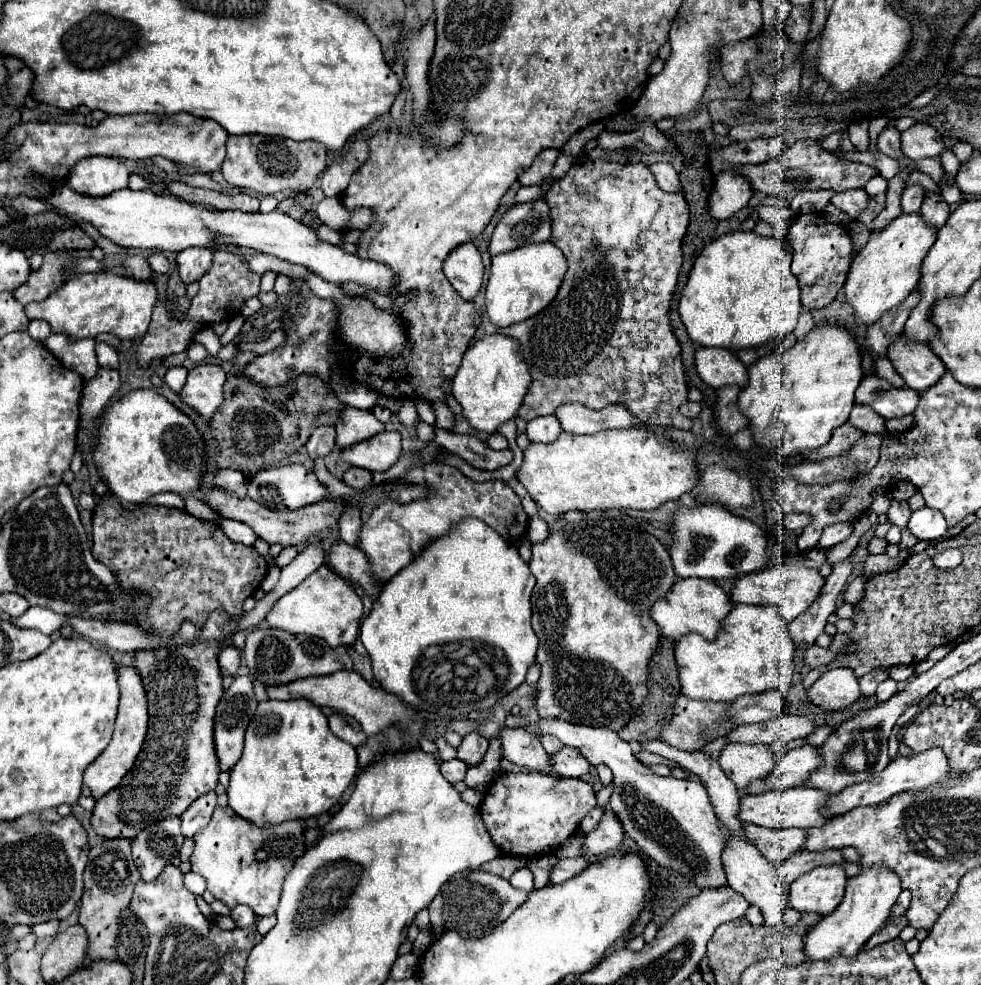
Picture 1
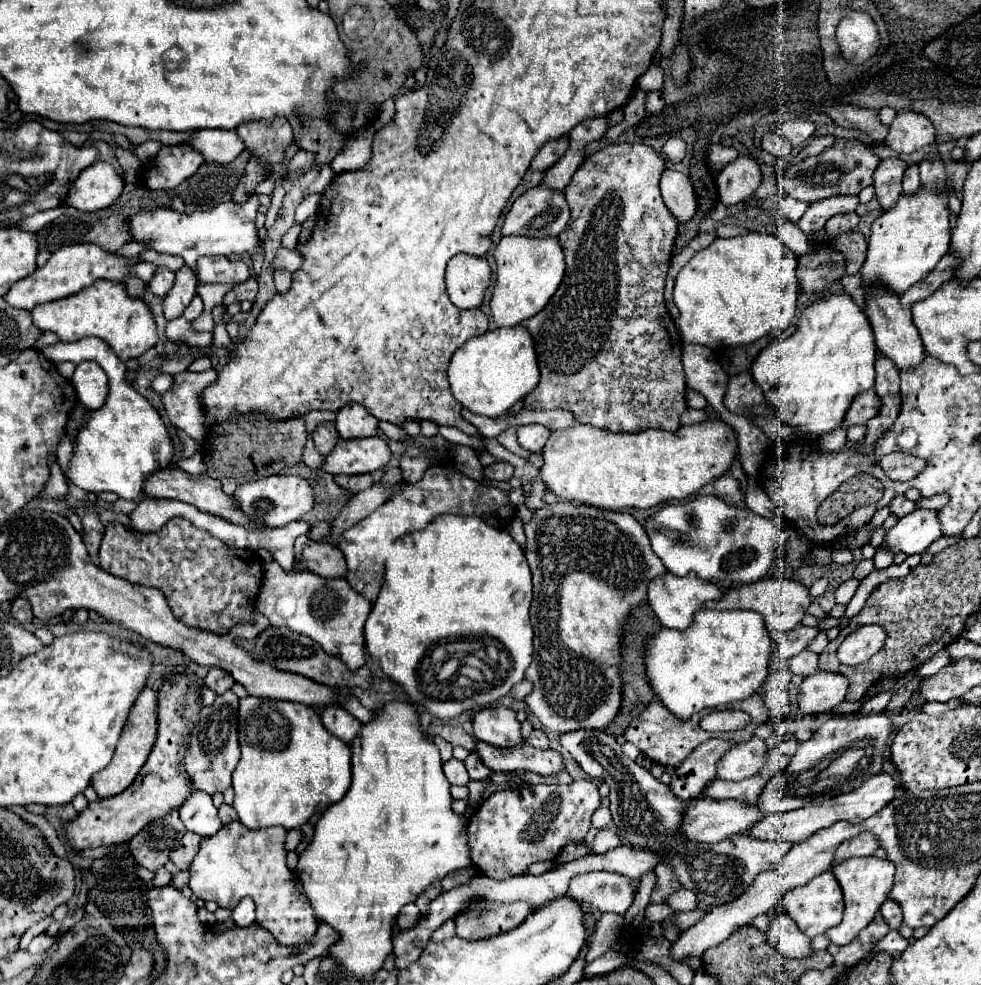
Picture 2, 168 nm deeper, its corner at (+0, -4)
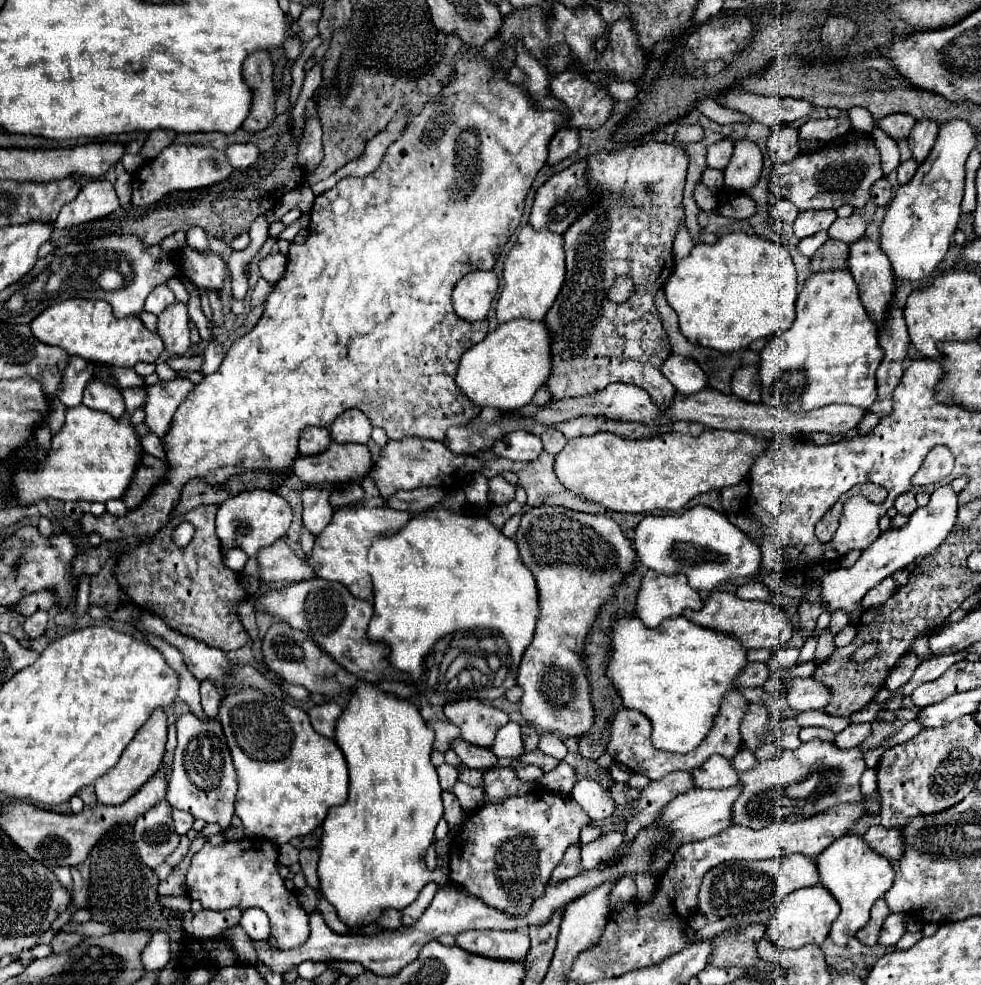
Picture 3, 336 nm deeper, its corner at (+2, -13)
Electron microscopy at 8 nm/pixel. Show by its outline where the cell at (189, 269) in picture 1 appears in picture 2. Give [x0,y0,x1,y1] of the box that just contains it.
[163,266,197,320]

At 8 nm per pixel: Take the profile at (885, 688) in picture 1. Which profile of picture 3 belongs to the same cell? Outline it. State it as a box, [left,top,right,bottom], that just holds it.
[835,723,871,749]

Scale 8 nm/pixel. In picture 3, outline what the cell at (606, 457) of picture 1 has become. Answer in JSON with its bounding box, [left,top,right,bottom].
[555,429,767,513]

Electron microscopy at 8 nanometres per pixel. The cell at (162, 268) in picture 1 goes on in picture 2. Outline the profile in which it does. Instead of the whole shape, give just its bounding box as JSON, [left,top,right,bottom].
[149,268,175,298]

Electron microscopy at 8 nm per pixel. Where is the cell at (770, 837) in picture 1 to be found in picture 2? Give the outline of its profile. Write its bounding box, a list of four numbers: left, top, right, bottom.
[559,730,793,908]

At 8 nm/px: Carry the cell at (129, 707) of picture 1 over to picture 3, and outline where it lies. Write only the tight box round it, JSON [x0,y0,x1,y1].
[95,709,167,805]

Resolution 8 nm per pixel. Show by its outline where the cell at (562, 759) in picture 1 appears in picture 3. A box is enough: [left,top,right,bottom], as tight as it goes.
[451,739,499,771]

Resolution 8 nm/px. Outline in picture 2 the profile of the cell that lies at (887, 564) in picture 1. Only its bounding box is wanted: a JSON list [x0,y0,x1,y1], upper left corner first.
[835,578,859,606]

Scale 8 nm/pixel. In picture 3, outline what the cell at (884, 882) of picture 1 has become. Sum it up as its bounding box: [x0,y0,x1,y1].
[815,833,895,945]

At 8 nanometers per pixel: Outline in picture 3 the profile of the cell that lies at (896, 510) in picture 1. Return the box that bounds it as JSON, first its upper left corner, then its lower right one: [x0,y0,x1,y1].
[895,493,917,515]

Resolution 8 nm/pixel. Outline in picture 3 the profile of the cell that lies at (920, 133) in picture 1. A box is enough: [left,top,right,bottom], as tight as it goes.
[877,113,915,141]

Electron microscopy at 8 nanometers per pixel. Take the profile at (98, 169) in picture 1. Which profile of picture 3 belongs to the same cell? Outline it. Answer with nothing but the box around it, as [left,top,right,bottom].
[55,179,119,229]

